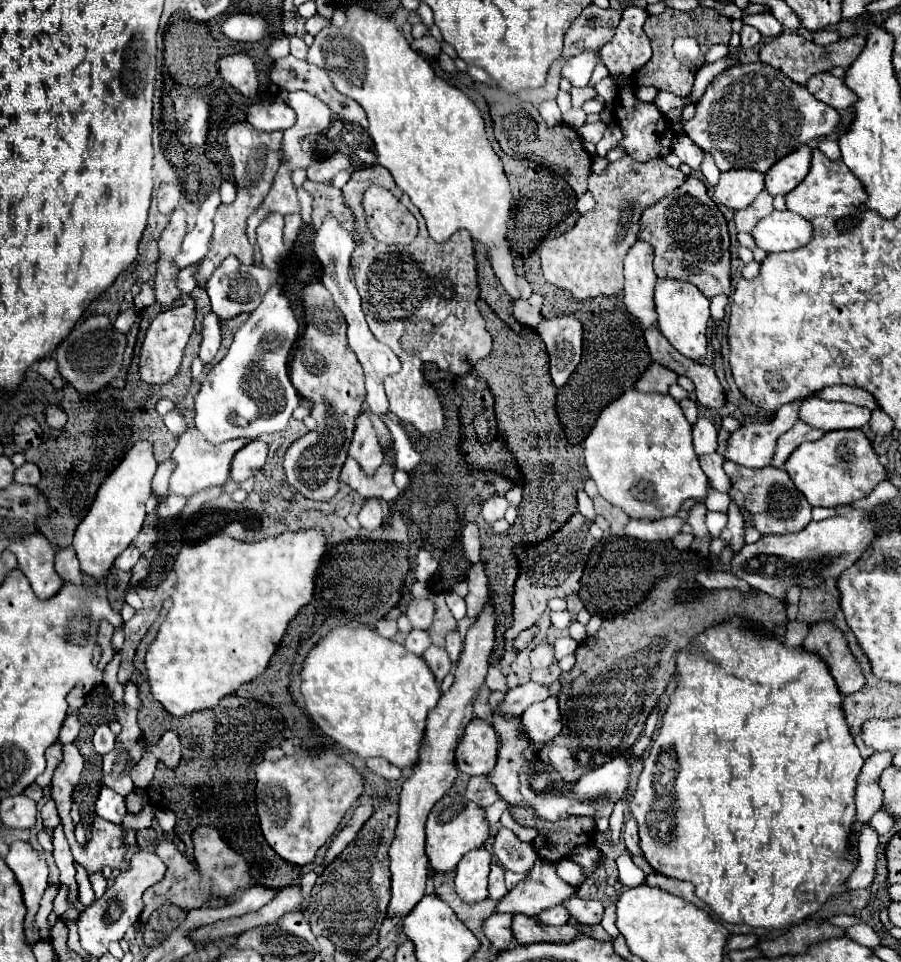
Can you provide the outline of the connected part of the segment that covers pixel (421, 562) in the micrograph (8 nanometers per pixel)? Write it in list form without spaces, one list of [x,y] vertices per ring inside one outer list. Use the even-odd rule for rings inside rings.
[[[419,550],[417,554],[417,570],[415,570],[416,579],[427,585],[431,576],[437,572],[437,568],[439,568],[437,560],[427,550]]]

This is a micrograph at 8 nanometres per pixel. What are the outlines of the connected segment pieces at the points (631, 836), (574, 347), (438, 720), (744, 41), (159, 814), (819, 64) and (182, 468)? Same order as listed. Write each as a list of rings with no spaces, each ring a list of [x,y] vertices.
[[[629,818],[629,820],[625,822],[625,828],[623,828],[623,840],[625,840],[625,846],[627,846],[627,850],[629,850],[631,854],[641,854],[635,818]]]
[[[559,316],[541,320],[539,336],[543,338],[549,354],[551,378],[561,388],[567,378],[575,372],[583,352],[583,326],[575,316]]]
[[[489,604],[485,606],[481,616],[475,620],[475,624],[467,632],[465,648],[461,652],[461,658],[455,670],[455,682],[449,688],[449,692],[441,696],[439,704],[429,712],[419,760],[413,764],[413,774],[401,786],[399,824],[395,830],[395,840],[389,850],[391,892],[393,892],[393,898],[389,902],[389,912],[399,918],[409,914],[413,906],[417,904],[417,900],[423,898],[425,894],[425,882],[427,882],[427,872],[429,872],[427,854],[425,854],[425,818],[429,816],[431,806],[435,806],[435,802],[439,802],[451,790],[457,778],[453,756],[455,756],[459,740],[463,738],[463,730],[467,722],[473,720],[473,700],[487,676],[489,656],[491,656],[493,640],[495,640],[493,628],[495,628],[495,610],[493,610],[493,604]]]
[[[743,26],[741,30],[741,48],[753,48],[761,42],[761,34],[753,26]]]
[[[155,810],[155,818],[159,822],[159,826],[165,830],[165,832],[171,832],[175,828],[175,814],[171,810]]]
[[[781,32],[779,36],[775,36],[769,44],[765,44],[761,48],[761,62],[775,66],[777,70],[785,72],[785,76],[789,76],[793,82],[797,84],[805,84],[813,74],[819,72],[827,72],[833,66],[841,66],[841,68],[849,68],[851,62],[861,54],[865,46],[865,38],[863,36],[851,36],[847,40],[837,40],[829,46],[819,46],[811,40],[807,40],[805,36],[797,34],[797,32]]]
[[[187,430],[175,450],[173,450],[173,460],[177,462],[175,472],[171,474],[171,492],[179,494],[179,496],[193,496],[209,486],[221,486],[229,480],[229,470],[231,470],[231,460],[237,454],[237,450],[241,450],[245,444],[249,444],[251,438],[241,438],[241,440],[229,440],[223,444],[211,444],[203,438],[203,434],[199,434],[197,430]]]

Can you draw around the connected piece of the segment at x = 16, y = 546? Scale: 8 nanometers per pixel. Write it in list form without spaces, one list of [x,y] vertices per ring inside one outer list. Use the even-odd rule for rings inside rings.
[[[35,532],[19,542],[11,542],[9,550],[17,556],[19,568],[29,578],[31,588],[39,598],[47,600],[59,592],[63,582],[53,568],[55,548],[43,534]]]

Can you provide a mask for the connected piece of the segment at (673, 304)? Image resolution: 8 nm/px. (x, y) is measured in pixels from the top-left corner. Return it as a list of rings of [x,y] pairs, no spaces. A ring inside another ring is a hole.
[[[659,278],[655,284],[655,312],[659,316],[657,326],[661,334],[669,340],[669,344],[679,350],[683,356],[691,360],[699,360],[707,354],[707,330],[709,330],[709,298],[701,294],[701,290],[689,282],[677,282],[671,278]]]

